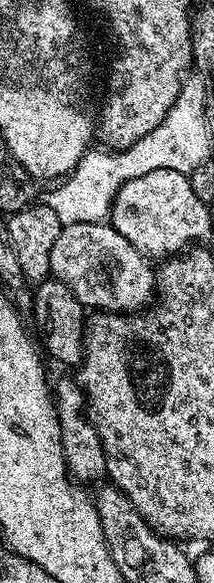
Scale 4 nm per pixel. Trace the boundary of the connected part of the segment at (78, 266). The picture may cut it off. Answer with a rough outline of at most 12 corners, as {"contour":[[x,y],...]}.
{"contour":[[113,224],[65,225],[50,276],[83,309],[141,312],[156,272]]}

